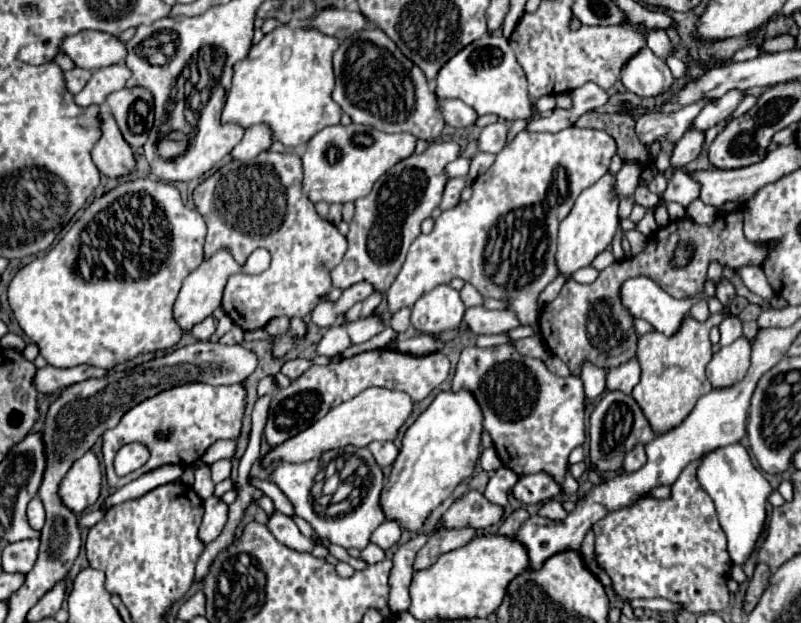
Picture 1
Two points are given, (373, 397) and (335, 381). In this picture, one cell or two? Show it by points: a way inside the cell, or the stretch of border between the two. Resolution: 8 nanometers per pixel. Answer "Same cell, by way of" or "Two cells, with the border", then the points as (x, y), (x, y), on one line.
Two cells, with the border (307, 428), (323, 418), (331, 408), (354, 398), (367, 388), (381, 387), (406, 392), (415, 404)

